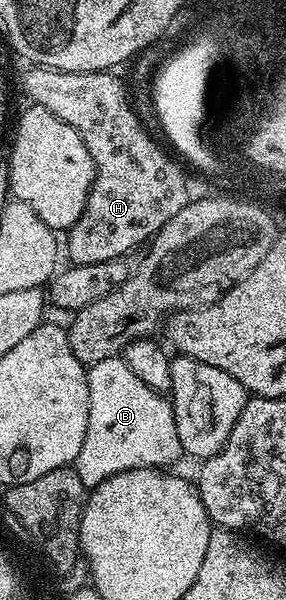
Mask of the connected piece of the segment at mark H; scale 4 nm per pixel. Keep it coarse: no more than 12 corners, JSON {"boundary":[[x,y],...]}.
{"boundary":[[28,69],[95,167],[75,264],[126,257],[188,204],[114,71]]}

